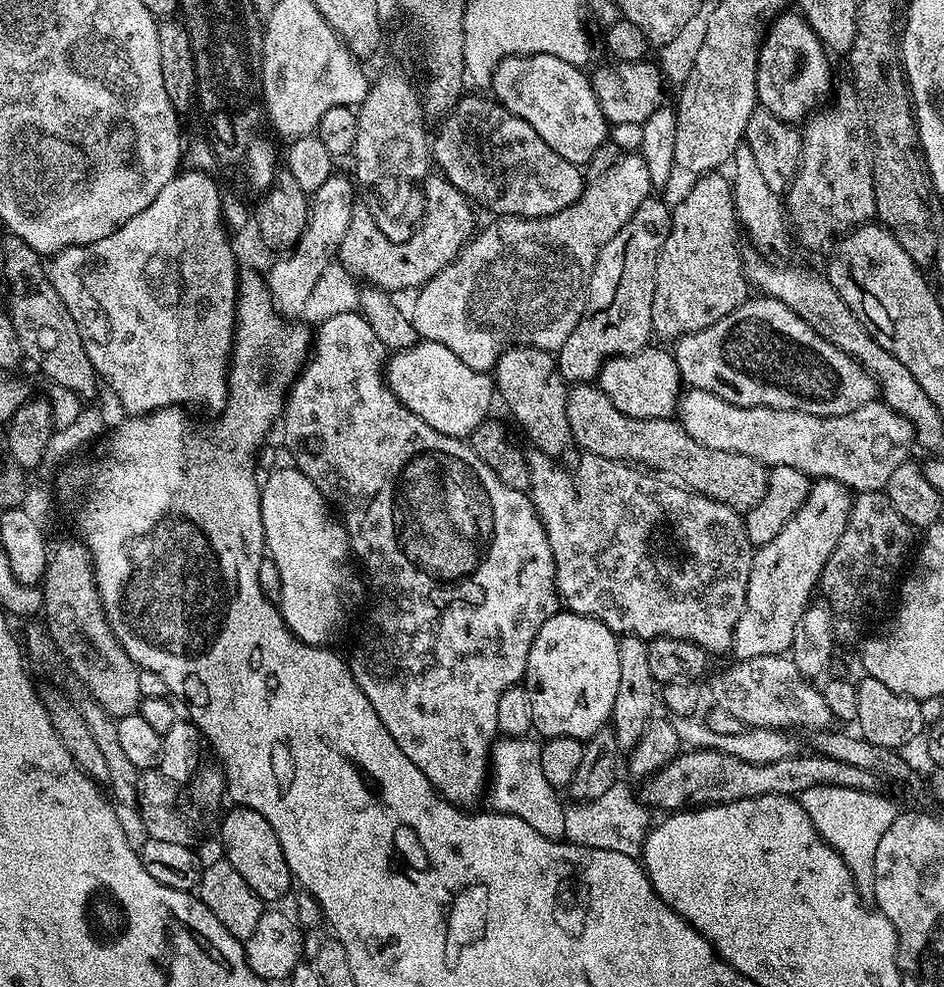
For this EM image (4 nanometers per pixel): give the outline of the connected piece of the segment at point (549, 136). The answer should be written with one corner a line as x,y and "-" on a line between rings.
553,54
506,57
492,72
490,92
510,114
522,118
522,122
530,122
550,150
577,166
584,166
603,146
610,131
608,119
596,101
589,73

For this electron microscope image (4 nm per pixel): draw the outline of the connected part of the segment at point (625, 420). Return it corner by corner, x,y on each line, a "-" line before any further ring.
595,383
568,388
566,416
575,447
607,460
623,460
645,470
663,474
683,487
722,502
736,512
746,514
766,494
768,468
746,454
726,450
710,450
702,442
694,442
676,418
630,418
622,414

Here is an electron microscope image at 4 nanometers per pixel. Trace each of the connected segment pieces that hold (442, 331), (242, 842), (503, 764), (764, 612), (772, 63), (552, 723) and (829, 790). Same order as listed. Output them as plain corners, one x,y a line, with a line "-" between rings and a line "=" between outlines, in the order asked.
632,150
609,172
602,173
593,184
591,181
583,194
558,214
529,220
524,216
493,219
489,228
481,227
462,251
415,293
416,301
410,307
410,317
419,339
442,342
442,346
458,354
458,358
475,372
491,373
499,356
512,345
559,353
588,310
588,287
602,246
606,246
606,242
630,222
634,210
638,210
653,192
646,162
639,151
=
239,806
229,807
225,814
224,821
220,824
220,840
224,843
223,855
246,878
246,886
258,894
258,898
265,902
280,900
291,888
294,888
294,877
290,866
286,862
286,854
282,854
282,846
278,842
278,834
258,814
249,808
=
510,736
500,738
492,745
490,757
490,796
491,807
508,816
522,818
522,822
530,822
538,834
551,840
563,841
566,830
564,817
565,805
560,804
557,789
550,786
546,774
542,772
542,754
540,744
532,738
=
817,479
794,518
790,518
790,522
770,538
770,542
753,551
746,608
738,618
730,649
737,661
759,656
783,656
791,649
794,626
798,626
798,618
802,618
808,609
813,599
812,591
817,591
826,562
846,530
853,503
853,493
844,485
836,480
=
785,10
779,13
767,25
760,41
756,71
756,99
759,107
779,120
803,121
833,95
834,83
828,59
829,53
799,11
=
557,610
552,617
542,626
542,630
538,630
538,634
534,638
534,646
530,646
530,658
526,662
526,670
522,687
530,694
530,706
532,707
532,722
535,731
541,732
541,737
551,738
553,736
565,736
566,738
574,738
578,741
586,741
590,739
598,729
605,727
612,719
612,707
614,706
614,694
618,694
618,646
616,645
617,633
611,632
606,625
598,622
589,616
583,616
577,612
569,612
567,610
=
814,786
814,790
806,790
798,798
810,822
814,822
814,830
818,830
820,838
846,862
864,902
871,901
874,894
874,854
878,851
878,842
882,842
882,834
890,830
890,822
894,822
898,815
895,802
880,795
879,791
859,792
842,786

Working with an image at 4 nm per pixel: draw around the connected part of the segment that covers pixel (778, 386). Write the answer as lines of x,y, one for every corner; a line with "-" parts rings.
753,295
738,310
726,314
714,326
681,336
674,344
680,379
688,388
706,390
718,398
743,408
762,406
774,410
794,410
815,416
850,414
877,399
876,380
850,354
838,350
822,338
790,306
769,296

